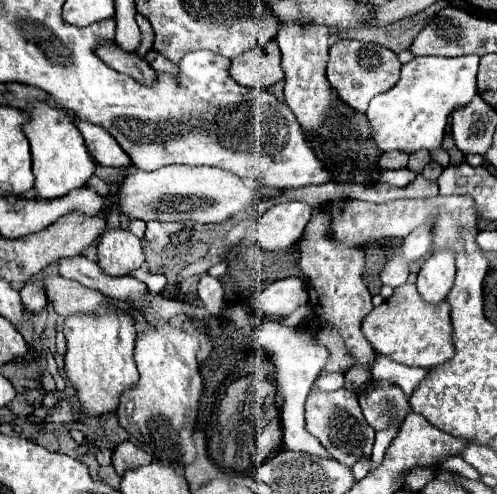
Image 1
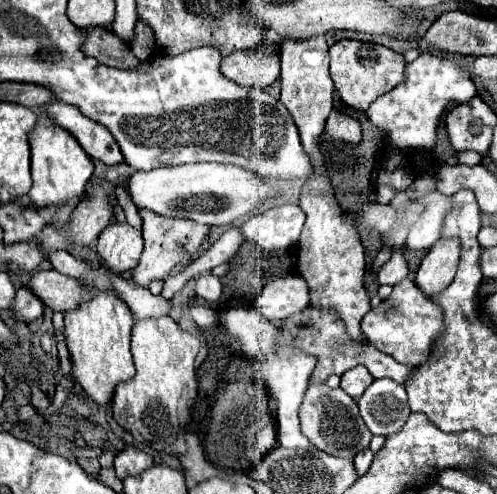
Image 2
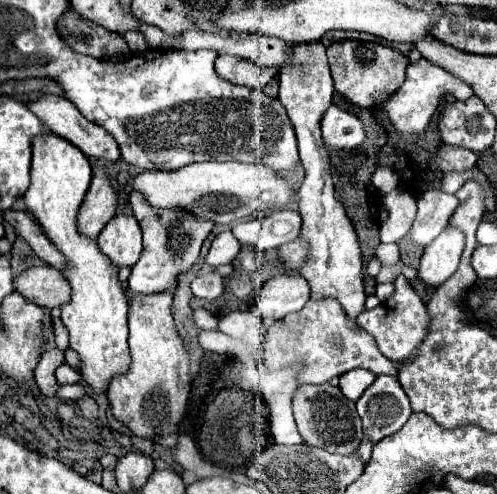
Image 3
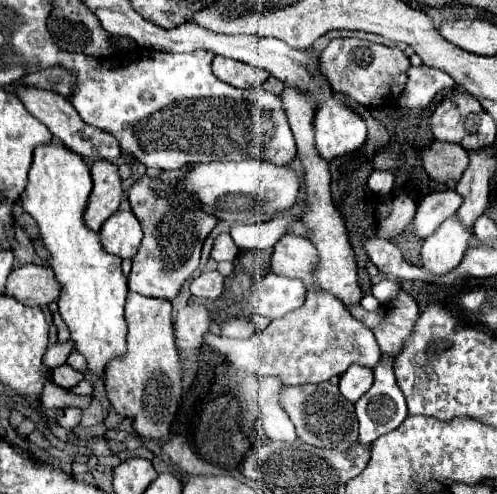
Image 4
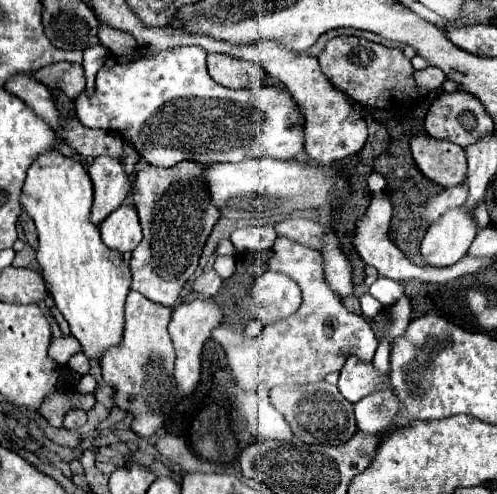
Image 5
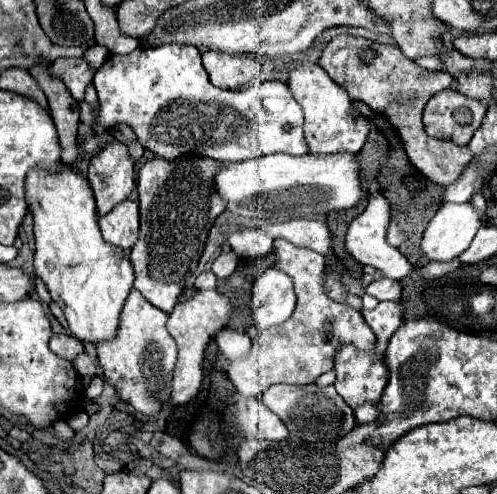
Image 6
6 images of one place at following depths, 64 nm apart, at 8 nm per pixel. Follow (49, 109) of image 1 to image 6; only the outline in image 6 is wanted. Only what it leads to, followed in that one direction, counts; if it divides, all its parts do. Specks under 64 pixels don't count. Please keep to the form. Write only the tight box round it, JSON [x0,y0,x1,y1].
[26,164,134,344]

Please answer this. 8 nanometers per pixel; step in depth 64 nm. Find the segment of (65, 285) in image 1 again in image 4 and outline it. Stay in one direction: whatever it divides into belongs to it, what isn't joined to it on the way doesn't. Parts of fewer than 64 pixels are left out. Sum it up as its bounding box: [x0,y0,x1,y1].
[6,264,60,306]

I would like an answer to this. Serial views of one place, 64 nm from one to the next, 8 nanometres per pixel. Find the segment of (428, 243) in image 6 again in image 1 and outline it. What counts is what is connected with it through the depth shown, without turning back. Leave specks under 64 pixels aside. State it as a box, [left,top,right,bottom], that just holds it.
[416,248,456,304]

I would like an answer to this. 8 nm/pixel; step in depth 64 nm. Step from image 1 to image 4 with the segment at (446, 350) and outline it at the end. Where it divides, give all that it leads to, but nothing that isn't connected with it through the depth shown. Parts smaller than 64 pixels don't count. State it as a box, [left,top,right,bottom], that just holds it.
[348,290,418,358]

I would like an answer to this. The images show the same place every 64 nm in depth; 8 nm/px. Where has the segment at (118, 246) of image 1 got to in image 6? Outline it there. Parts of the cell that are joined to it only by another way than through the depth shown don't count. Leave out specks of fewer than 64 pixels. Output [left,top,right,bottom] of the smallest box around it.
[98,198,138,250]

